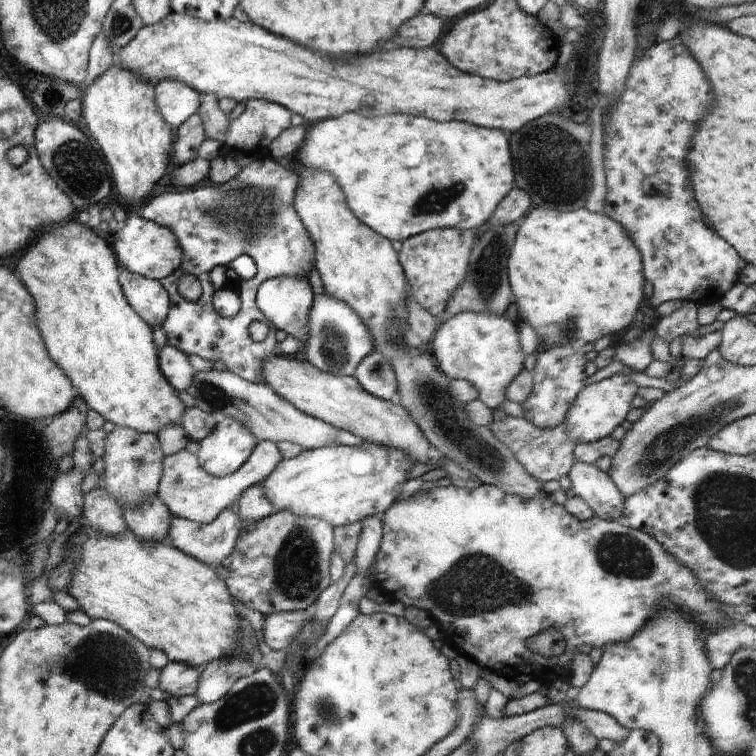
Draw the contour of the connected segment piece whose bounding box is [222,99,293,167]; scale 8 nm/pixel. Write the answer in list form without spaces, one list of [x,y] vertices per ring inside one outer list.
[[[262,99],[247,100],[244,112],[236,120],[230,120],[222,146],[228,146],[238,152],[235,160],[240,167],[245,167],[254,161],[265,160],[270,157],[270,143],[291,125],[292,114],[293,112],[278,103]]]

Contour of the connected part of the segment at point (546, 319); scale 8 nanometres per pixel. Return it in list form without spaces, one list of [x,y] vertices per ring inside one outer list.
[[[532,207],[525,215],[525,218],[520,222],[512,248],[510,248],[510,256],[508,256],[507,271],[509,272],[509,283],[513,294],[513,303],[516,304],[519,321],[524,321],[532,327],[538,340],[540,347],[549,347],[552,345],[570,345],[570,344],[587,344],[596,342],[603,336],[612,334],[620,334],[622,330],[627,330],[634,325],[636,312],[640,309],[640,304],[644,300],[644,280],[642,258],[640,252],[636,250],[634,242],[627,234],[626,230],[614,222],[609,216],[604,213],[593,213],[584,208],[579,208],[571,211],[559,211],[542,207]]]

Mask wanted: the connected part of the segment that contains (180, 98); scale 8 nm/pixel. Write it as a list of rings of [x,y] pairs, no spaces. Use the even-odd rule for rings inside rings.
[[[178,80],[155,83],[156,106],[162,118],[177,129],[185,120],[198,112],[201,95],[194,88]]]

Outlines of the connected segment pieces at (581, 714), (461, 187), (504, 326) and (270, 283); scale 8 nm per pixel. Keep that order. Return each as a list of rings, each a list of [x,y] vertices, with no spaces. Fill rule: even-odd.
[[[577,705],[572,712],[598,739],[609,738],[622,744],[630,734],[631,728],[618,724],[618,721],[609,714],[583,709]]]
[[[348,111],[345,115],[309,124],[304,144],[295,156],[310,171],[330,174],[342,188],[348,208],[366,226],[388,240],[400,242],[437,228],[478,231],[515,187],[509,137],[501,130],[462,121],[440,122],[400,113],[370,117]]]
[[[460,312],[440,319],[430,349],[440,371],[450,379],[470,382],[478,390],[478,400],[496,410],[506,400],[506,388],[524,369],[524,352],[518,341],[518,322],[496,314]]]
[[[276,276],[265,280],[258,288],[256,294],[256,304],[260,312],[276,326],[277,330],[282,330],[286,334],[300,341],[303,352],[308,340],[308,318],[314,302],[315,294],[310,286],[309,280],[298,278],[298,276]]]

